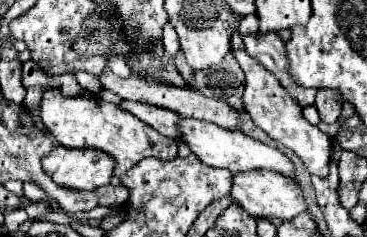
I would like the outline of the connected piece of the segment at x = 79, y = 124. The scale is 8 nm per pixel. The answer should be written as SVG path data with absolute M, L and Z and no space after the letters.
M47 88L41 94L41 120L45 128L55 136L61 146L67 148L97 148L109 152L115 160L115 176L125 174L143 158L159 158L173 160L177 156L177 140L163 138L155 128L139 122L127 110L103 102L93 94L81 96L65 96L59 88Z

